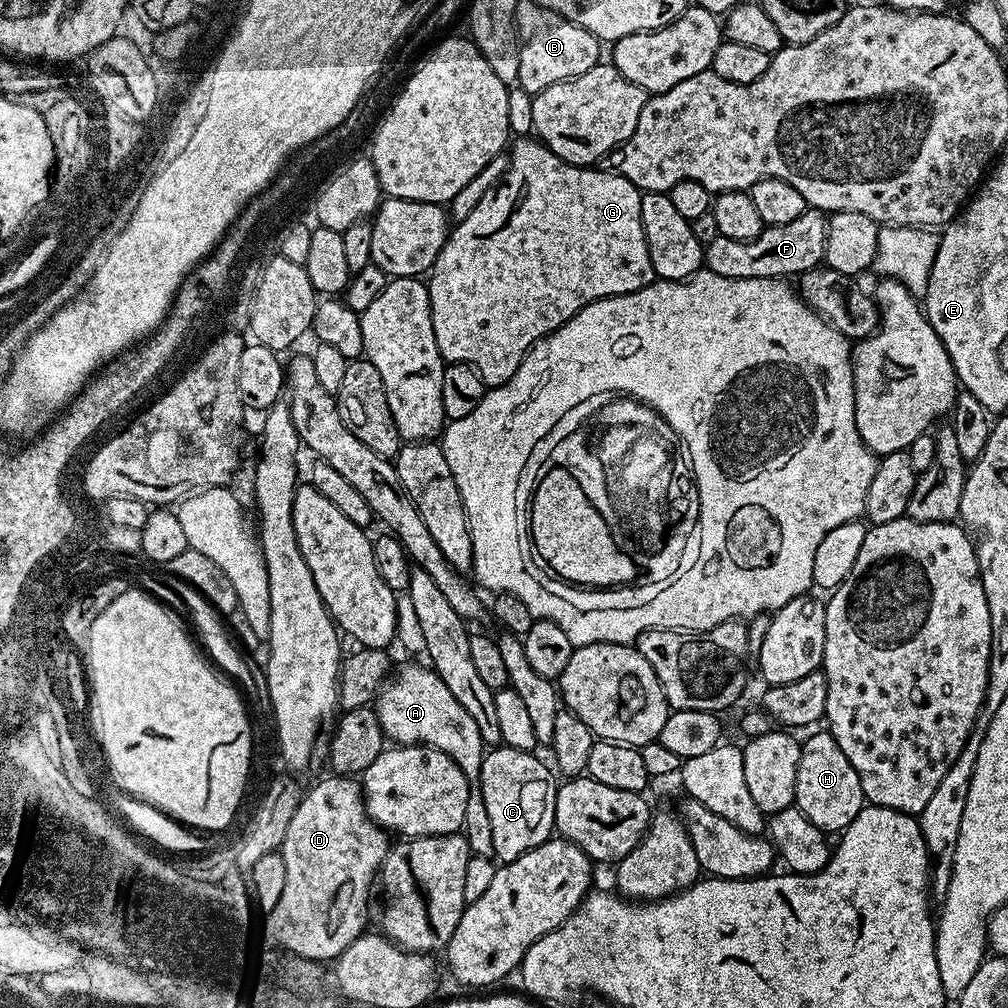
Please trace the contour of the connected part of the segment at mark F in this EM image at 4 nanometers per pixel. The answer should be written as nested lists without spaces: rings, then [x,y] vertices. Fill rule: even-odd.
[[[808,208],[794,222],[769,224],[758,234],[758,238],[738,242],[734,238],[717,236],[704,245],[703,267],[713,277],[721,280],[749,280],[750,278],[798,278],[811,268],[821,267],[826,250],[828,222],[825,213],[817,208]]]

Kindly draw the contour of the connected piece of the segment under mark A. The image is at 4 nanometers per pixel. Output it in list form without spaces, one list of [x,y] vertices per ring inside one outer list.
[[[404,664],[400,669],[391,673],[390,679],[380,688],[374,700],[376,720],[380,724],[380,731],[393,745],[422,744],[425,748],[442,750],[462,770],[462,774],[469,785],[476,786],[480,783],[480,767],[484,761],[486,745],[482,734],[478,734],[478,726],[466,710],[462,710],[462,702],[450,694],[446,682],[431,667],[423,668],[420,664]]]

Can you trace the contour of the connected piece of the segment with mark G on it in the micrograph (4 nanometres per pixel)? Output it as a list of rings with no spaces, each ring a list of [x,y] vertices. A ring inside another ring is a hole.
[[[520,138],[511,145],[507,153],[508,165],[502,178],[486,194],[482,194],[482,202],[466,214],[464,220],[459,221],[449,231],[448,240],[442,246],[438,258],[433,262],[430,275],[427,277],[428,297],[432,307],[432,321],[434,322],[434,338],[438,342],[440,356],[448,364],[469,364],[482,377],[488,388],[496,388],[499,384],[512,377],[514,370],[522,362],[522,358],[544,336],[549,336],[558,330],[578,310],[582,310],[595,300],[605,300],[607,296],[621,296],[642,290],[653,280],[657,279],[654,266],[650,262],[650,250],[646,246],[646,238],[642,230],[642,210],[640,209],[639,188],[620,175],[615,170],[603,172],[600,166],[585,166],[583,164],[568,164],[558,154],[554,154],[544,143],[536,138]]]

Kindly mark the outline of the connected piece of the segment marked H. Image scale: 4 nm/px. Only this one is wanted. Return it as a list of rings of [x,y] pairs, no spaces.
[[[813,731],[813,736],[808,741],[805,739],[800,746],[795,806],[800,808],[809,822],[820,828],[823,833],[840,834],[866,807],[862,782],[858,782],[858,770],[850,766],[850,758],[842,754],[842,746],[838,746],[831,732],[815,732]]]

